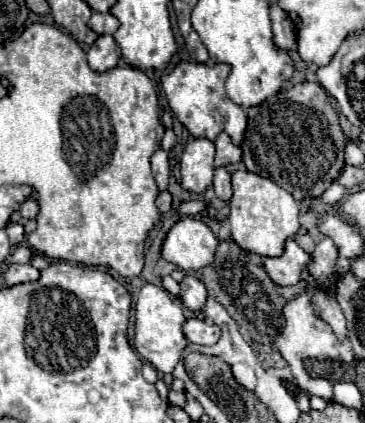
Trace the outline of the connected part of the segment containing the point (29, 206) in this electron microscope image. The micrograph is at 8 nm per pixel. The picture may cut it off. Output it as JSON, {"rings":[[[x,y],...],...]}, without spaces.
{"rings":[[[28,198],[28,200],[20,206],[22,218],[36,218],[36,216],[38,216],[38,210],[40,210],[40,206],[38,206],[38,202],[36,202],[34,198]]]}

